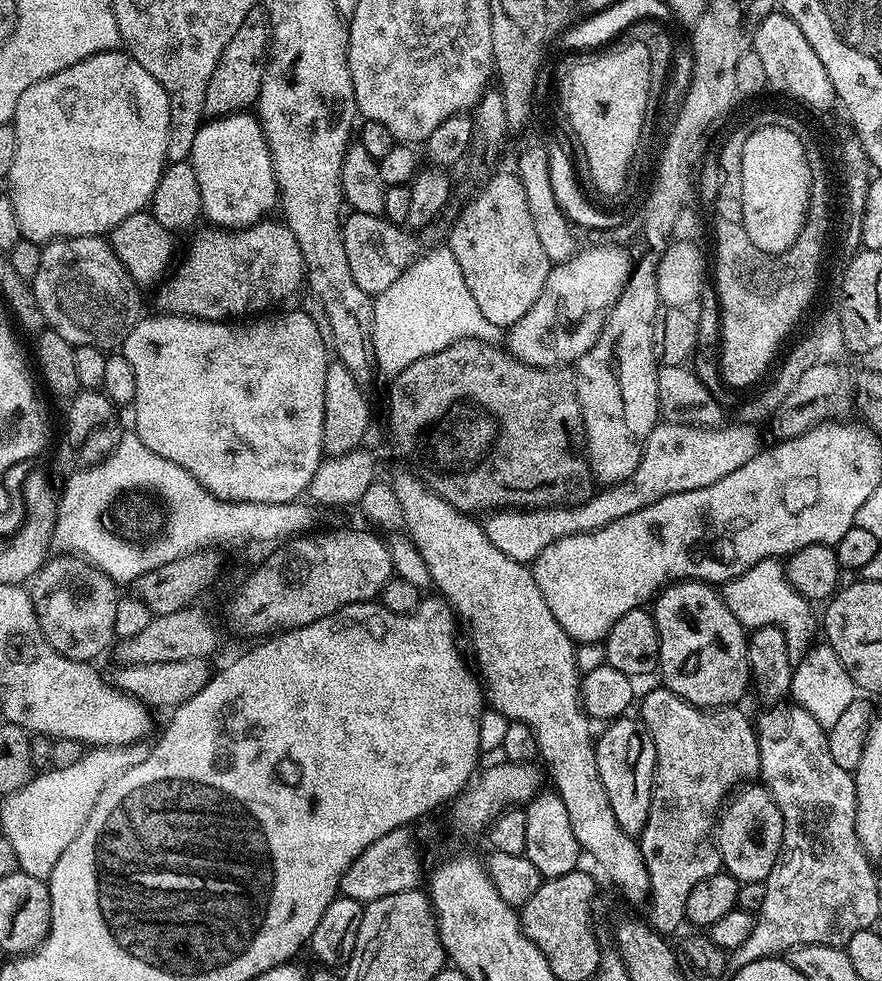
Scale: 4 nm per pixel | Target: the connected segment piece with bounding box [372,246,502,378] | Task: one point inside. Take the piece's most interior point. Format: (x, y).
(429, 307)

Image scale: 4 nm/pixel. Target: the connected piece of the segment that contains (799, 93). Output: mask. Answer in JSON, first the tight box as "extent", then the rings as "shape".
{"extent":[750,10,837,108],"shape":[[[774,10],[758,26],[750,45],[751,51],[758,54],[762,67],[766,69],[769,85],[812,108],[828,108],[837,103],[836,91],[826,74],[826,66],[818,62],[818,54],[806,42],[806,34],[798,30],[792,19],[779,10]]]}

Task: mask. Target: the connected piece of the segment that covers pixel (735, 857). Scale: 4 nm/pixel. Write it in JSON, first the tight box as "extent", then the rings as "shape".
{"extent":[714,786,784,884],"shape":[[[756,786],[745,787],[731,797],[730,803],[723,809],[722,815],[719,817],[718,831],[714,836],[716,846],[720,850],[723,871],[729,872],[734,879],[745,884],[767,880],[770,870],[776,865],[776,859],[780,857],[780,850],[784,846],[784,819],[771,792],[763,786],[752,787]]]}

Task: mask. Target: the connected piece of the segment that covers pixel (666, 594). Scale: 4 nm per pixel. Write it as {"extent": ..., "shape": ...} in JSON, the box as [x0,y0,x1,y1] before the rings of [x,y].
{"extent":[651,580,750,710],"shape":[[[686,580],[683,582],[673,582],[663,589],[655,597],[654,605],[651,609],[652,617],[656,620],[658,626],[658,638],[660,639],[660,666],[658,669],[658,676],[661,676],[663,687],[668,688],[674,694],[678,694],[678,698],[682,698],[686,702],[690,702],[696,708],[703,708],[705,710],[715,710],[717,708],[727,708],[729,706],[739,705],[740,699],[743,698],[747,692],[750,692],[750,673],[748,671],[748,638],[749,633],[745,627],[741,625],[735,618],[734,614],[730,612],[723,595],[713,585],[705,584],[698,580]]]}

